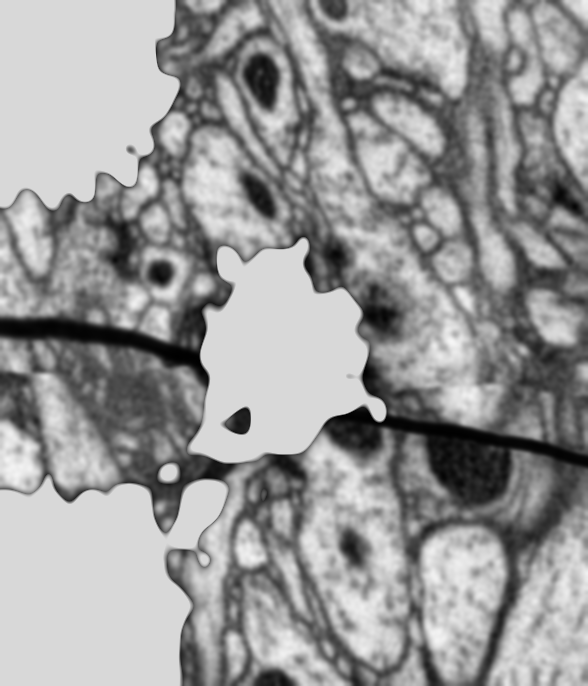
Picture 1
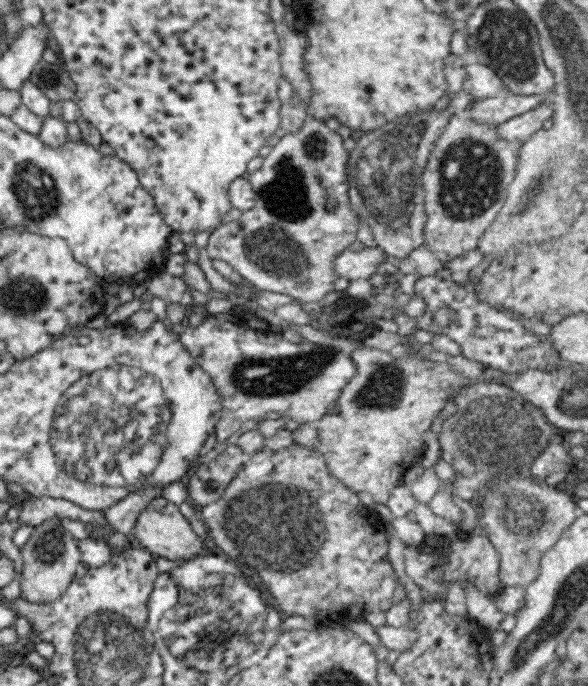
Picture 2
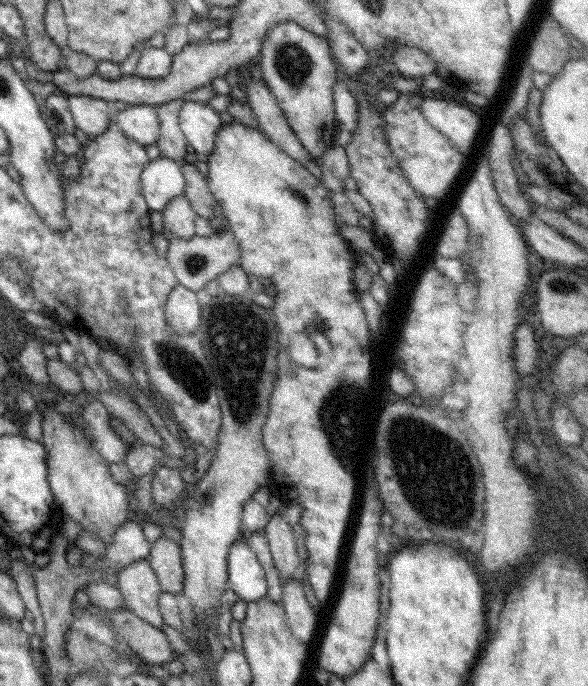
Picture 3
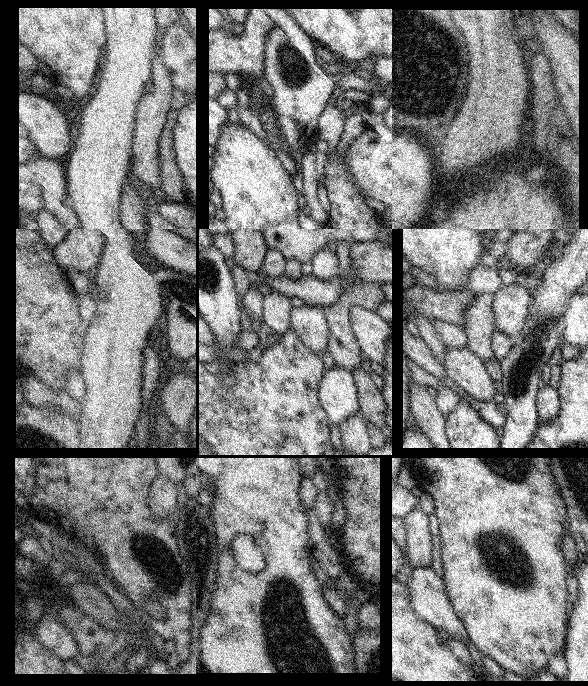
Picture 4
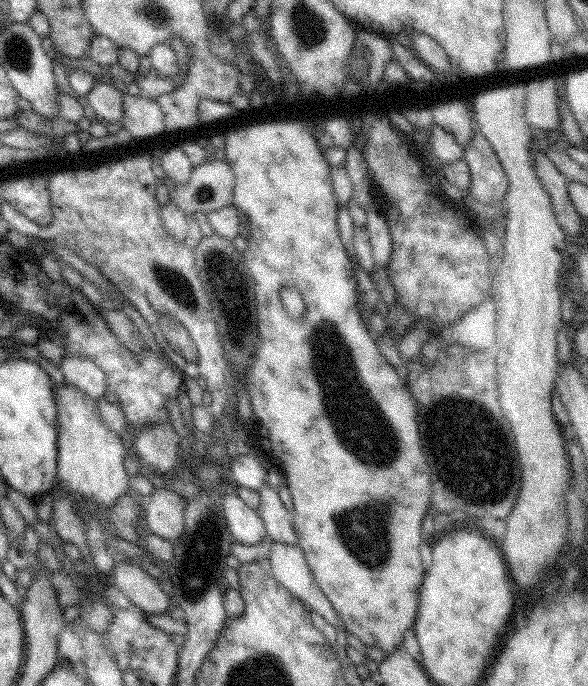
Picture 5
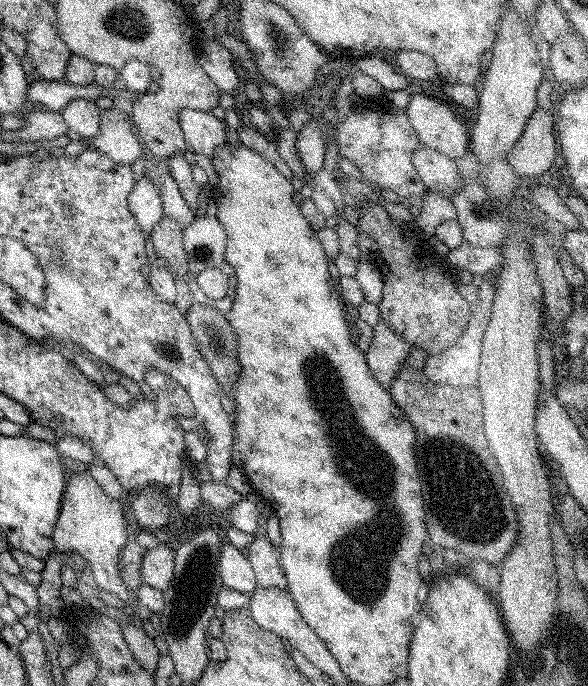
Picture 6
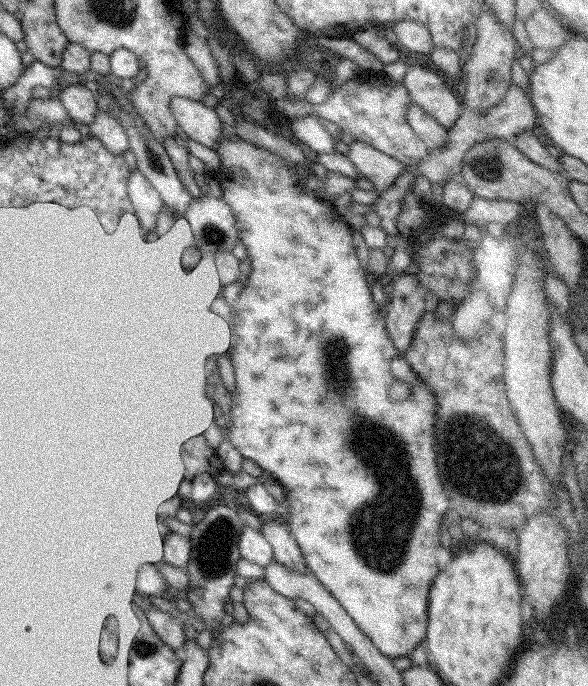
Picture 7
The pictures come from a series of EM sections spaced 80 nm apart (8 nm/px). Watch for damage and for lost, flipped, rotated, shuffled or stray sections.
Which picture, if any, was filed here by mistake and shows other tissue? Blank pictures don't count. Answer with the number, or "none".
2

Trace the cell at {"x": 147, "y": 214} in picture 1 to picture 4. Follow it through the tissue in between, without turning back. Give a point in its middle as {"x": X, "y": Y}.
{"x": 355, "y": 435}

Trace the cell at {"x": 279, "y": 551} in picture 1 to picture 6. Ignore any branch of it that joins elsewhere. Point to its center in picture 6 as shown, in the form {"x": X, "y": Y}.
{"x": 273, "y": 610}

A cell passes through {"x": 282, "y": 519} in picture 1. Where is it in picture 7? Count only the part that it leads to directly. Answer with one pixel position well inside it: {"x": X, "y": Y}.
{"x": 286, "y": 555}

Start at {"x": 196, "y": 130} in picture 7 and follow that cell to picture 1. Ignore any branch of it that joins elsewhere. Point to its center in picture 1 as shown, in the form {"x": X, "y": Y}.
{"x": 174, "y": 127}

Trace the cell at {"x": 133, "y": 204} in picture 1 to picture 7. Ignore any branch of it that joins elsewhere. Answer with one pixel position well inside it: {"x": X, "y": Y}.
{"x": 145, "y": 200}

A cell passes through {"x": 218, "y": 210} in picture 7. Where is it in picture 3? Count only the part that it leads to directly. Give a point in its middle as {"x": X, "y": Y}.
{"x": 196, "y": 261}

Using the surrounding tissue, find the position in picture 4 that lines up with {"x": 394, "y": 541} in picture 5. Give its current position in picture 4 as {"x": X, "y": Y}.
{"x": 542, "y": 567}

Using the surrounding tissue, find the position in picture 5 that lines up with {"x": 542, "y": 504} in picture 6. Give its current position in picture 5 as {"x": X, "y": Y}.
{"x": 552, "y": 463}

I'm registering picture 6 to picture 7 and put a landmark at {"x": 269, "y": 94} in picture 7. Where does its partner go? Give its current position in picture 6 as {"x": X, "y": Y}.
{"x": 280, "y": 113}

